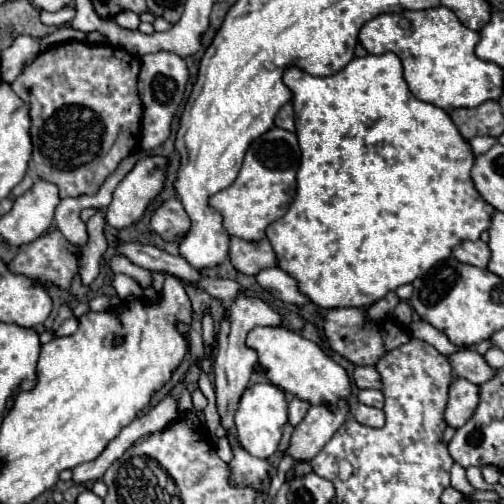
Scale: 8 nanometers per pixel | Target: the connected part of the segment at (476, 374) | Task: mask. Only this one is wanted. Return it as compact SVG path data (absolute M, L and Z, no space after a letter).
M461 350L453 356L449 356L449 360L451 360L451 366L453 366L453 372L459 378L471 380L473 384L483 384L497 374L497 370L491 368L485 362L485 358L475 350Z

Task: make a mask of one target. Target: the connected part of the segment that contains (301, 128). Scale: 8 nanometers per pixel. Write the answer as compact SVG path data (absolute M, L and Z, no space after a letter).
M367 54L363 58L353 58L343 70L339 70L333 76L311 76L301 68L287 68L283 74L285 86L293 92L293 110L295 110L295 134L299 138L299 148L301 148L301 164L297 170L297 194L293 204L289 206L287 214L273 224L267 226L267 238L275 250L277 256L277 266L291 274L297 280L299 292L305 294L315 306L319 308L341 308L341 306L371 306L377 300L381 300L387 292L397 290L403 284L413 282L415 278L421 278L431 266L437 262L445 260L451 256L451 248L461 244L463 240L477 240L483 230L489 228L491 224L491 214L493 206L489 206L479 192L475 190L471 182L471 168L473 168L473 152L469 144L461 138L459 130L451 122L445 110L421 102L409 92L409 86L403 78L403 66L401 60L393 54Z

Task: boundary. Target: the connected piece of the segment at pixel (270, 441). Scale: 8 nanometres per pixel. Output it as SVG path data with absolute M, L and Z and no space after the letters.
M269 382L251 384L243 392L237 406L237 414L235 414L235 426L237 426L237 438L241 446L251 456L261 458L261 460L267 460L269 456L273 456L279 446L285 424L287 424L287 398L279 386L273 386Z

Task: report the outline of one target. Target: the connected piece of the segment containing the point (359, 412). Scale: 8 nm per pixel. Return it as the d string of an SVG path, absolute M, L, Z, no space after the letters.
M361 402L351 404L351 416L353 416L359 424L365 424L365 426L371 426L371 428L381 428L381 426L385 424L385 414L383 414L383 410L365 406L365 404L361 404Z

